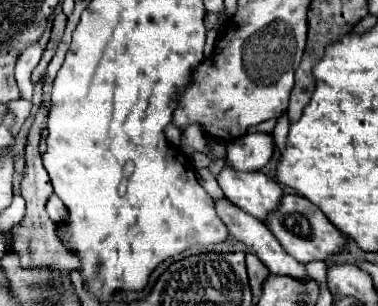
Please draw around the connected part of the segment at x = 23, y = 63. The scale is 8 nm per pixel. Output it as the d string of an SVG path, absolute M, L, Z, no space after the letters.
M32 44L32 46L28 46L20 54L20 58L16 62L16 82L18 82L18 88L20 88L22 98L26 98L26 100L32 98L32 88L34 86L32 86L30 74L36 68L36 64L40 62L40 56L42 56L42 48L38 44Z

